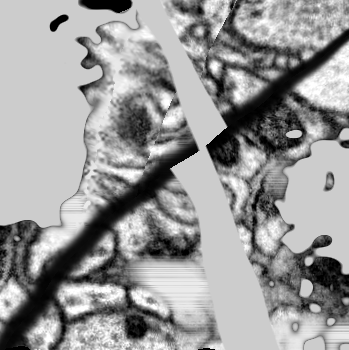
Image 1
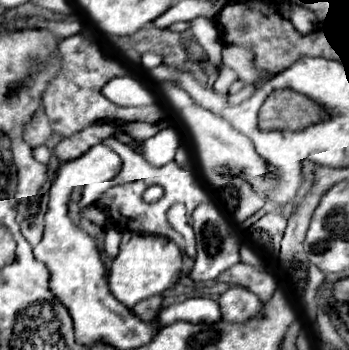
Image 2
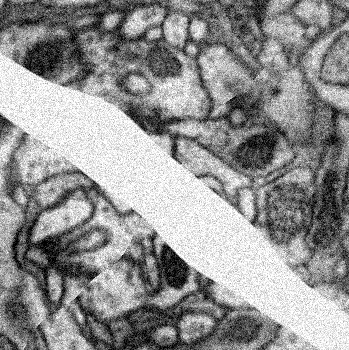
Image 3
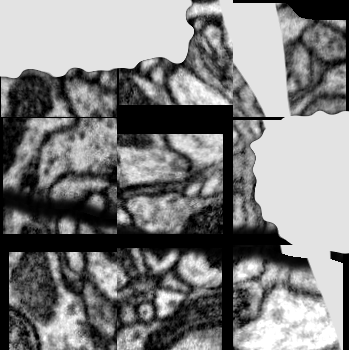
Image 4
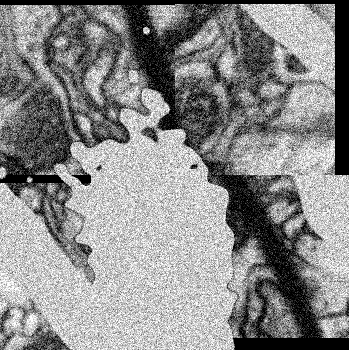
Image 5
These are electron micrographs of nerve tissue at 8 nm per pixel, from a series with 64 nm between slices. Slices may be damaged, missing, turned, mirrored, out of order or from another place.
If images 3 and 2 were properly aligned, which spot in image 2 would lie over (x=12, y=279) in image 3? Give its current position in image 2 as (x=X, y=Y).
(x=66, y=238)

